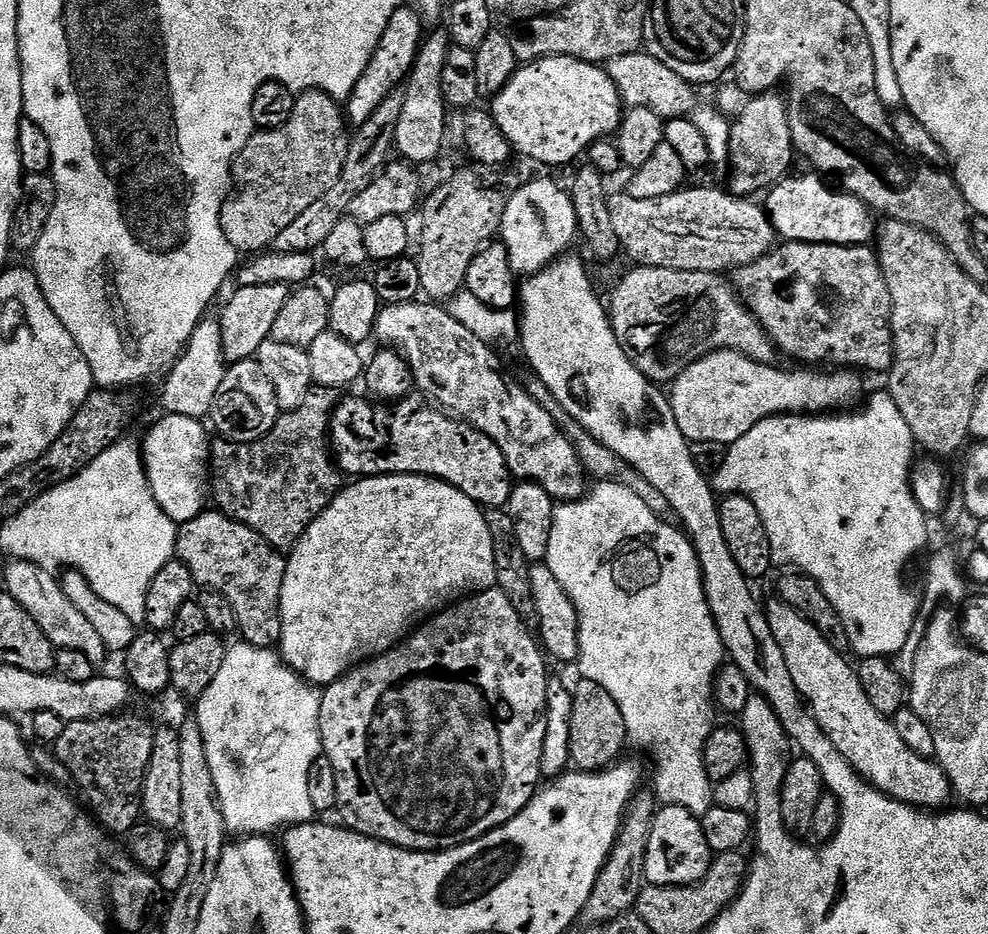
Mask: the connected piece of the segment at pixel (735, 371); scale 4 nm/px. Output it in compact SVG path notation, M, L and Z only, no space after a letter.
M721 350L712 352L709 356L704 356L698 362L694 362L689 366L681 376L677 376L674 383L671 385L670 399L672 401L672 409L674 410L674 418L678 422L678 426L682 430L682 434L690 442L696 440L709 440L712 444L724 444L723 446L731 446L738 438L742 438L744 434L759 421L764 420L767 416L775 416L777 414L828 414L833 410L844 410L847 404L852 404L860 396L860 380L855 371L852 370L836 370L833 376L822 376L814 374L812 370L804 370L808 372L779 372L776 366L772 364L759 364L757 360L750 359L739 350Z

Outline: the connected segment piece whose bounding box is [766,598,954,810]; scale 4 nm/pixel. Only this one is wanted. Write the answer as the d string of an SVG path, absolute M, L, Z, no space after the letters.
M773 598L766 604L766 615L770 634L782 646L782 658L786 658L786 666L790 670L790 678L794 678L794 686L799 690L803 703L810 706L810 711L818 726L834 742L835 752L842 754L846 762L863 779L868 781L872 787L885 796L891 796L894 800L900 800L903 804L910 804L921 810L940 810L945 807L948 799L953 799L952 784L944 769L940 767L935 759L919 756L906 746L902 738L898 736L893 721L880 712L866 698L866 690L860 681L860 673L855 667L848 665L848 660L839 652L837 645L828 640L815 626L799 612L798 609L785 604L779 598Z

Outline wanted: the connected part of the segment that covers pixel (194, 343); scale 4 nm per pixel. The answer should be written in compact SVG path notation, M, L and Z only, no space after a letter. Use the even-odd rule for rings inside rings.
M205 318L194 330L188 340L188 347L180 354L180 359L171 365L170 371L163 377L164 393L160 396L164 403L163 411L169 416L185 416L203 421L211 413L214 394L218 394L218 386L222 386L225 371L220 321L216 318Z

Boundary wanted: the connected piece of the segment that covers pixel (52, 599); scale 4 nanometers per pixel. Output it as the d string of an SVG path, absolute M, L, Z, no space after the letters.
M13 559L9 564L9 568L4 572L3 591L11 595L14 602L18 602L18 605L22 606L27 614L30 614L30 618L38 624L42 632L46 634L46 638L57 649L69 648L78 651L84 654L92 664L100 666L104 656L106 657L106 649L102 638L98 638L94 626L90 626L90 622L86 622L86 618L81 611L66 598L57 577L48 570L28 561Z

